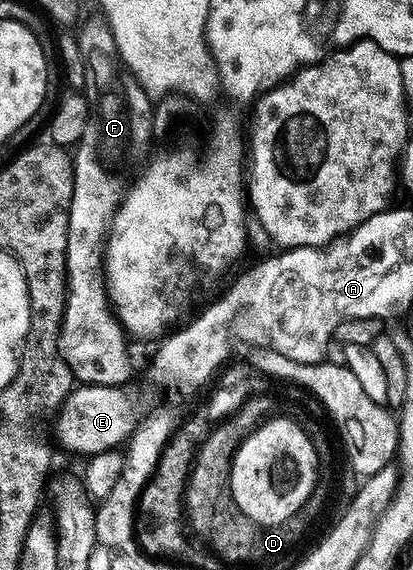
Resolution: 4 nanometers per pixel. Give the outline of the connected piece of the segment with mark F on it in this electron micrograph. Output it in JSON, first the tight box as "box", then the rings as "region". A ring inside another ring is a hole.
{"box":[58,20,155,385],"region":[[[105,20],[90,21],[76,36],[80,47],[80,55],[86,62],[86,81],[84,96],[90,105],[88,127],[73,150],[74,186],[72,187],[72,203],[68,215],[68,247],[66,248],[66,310],[62,316],[62,329],[58,332],[58,353],[68,363],[75,382],[83,385],[116,385],[127,384],[126,380],[134,373],[134,365],[130,362],[130,349],[126,346],[128,334],[123,329],[113,308],[108,302],[100,266],[104,261],[104,240],[111,218],[122,201],[124,190],[128,185],[126,172],[130,165],[147,156],[150,133],[155,132],[152,99],[140,87],[140,83],[131,75],[129,69],[122,64],[118,56],[118,48],[110,26]]]}

